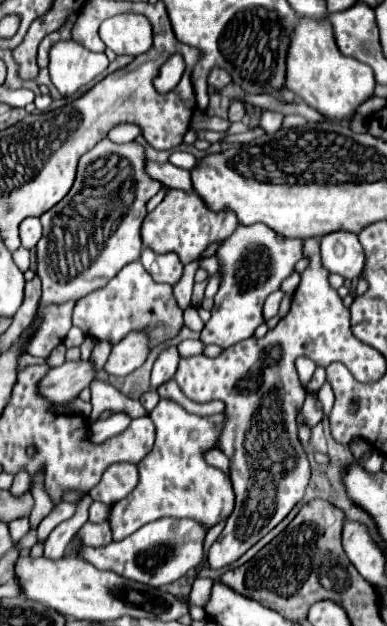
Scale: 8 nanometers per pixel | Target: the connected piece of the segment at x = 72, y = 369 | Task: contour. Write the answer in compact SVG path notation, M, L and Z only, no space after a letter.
M65 362L57 368L49 368L39 380L39 396L55 406L69 406L93 378L91 362Z

